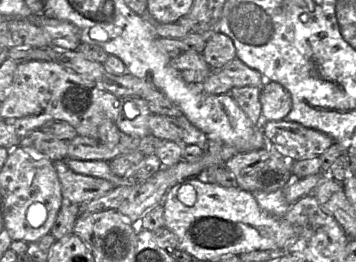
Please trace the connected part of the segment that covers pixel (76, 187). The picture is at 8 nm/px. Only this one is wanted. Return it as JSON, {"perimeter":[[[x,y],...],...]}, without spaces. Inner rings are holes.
{"perimeter":[[[64,160],[53,162],[65,202],[80,205],[110,193],[115,187],[107,180],[74,173]]]}

